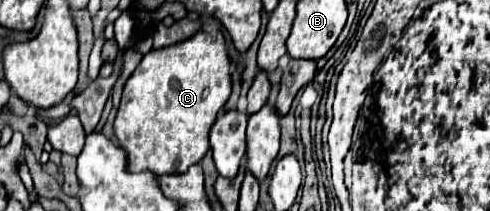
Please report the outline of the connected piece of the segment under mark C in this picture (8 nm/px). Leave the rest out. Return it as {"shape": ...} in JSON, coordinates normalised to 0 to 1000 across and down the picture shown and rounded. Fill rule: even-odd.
{"shape":[[[416,147],[396,175],[335,232],[310,232],[298,251],[257,384],[249,431],[249,488],[233,573],[233,630],[249,706],[261,725],[261,801],[265,820],[310,810],[318,829],[339,820],[380,820],[388,782],[404,773],[424,725],[424,621],[437,592],[445,526],[469,460],[473,384],[469,384],[469,280],[457,223],[457,166],[424,166]]]}

